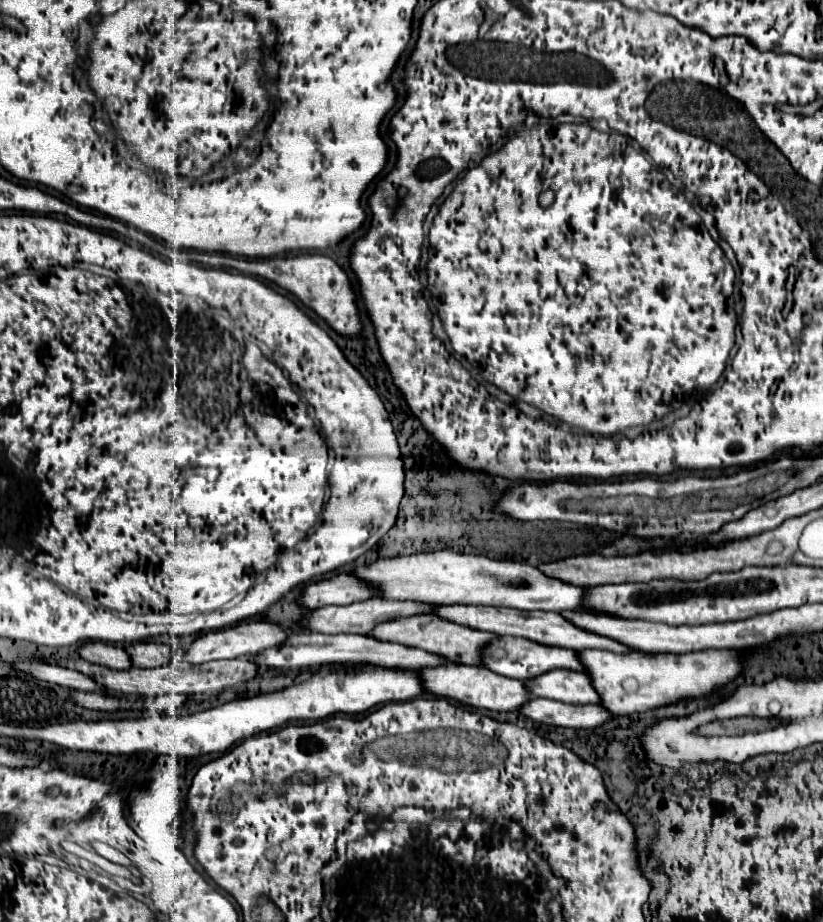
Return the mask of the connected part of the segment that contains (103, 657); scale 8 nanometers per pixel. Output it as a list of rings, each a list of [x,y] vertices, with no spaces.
[[[86,643],[80,647],[80,657],[96,663],[96,665],[104,665],[108,669],[116,669],[116,671],[128,671],[132,669],[132,659],[128,655],[128,651],[124,647],[116,647],[116,645],[98,645],[98,643]]]

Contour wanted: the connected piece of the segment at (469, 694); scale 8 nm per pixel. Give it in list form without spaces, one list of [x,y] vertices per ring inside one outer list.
[[[450,665],[450,667],[438,667],[438,669],[424,669],[420,673],[422,673],[422,681],[424,681],[428,693],[438,695],[438,697],[456,699],[456,701],[466,703],[476,709],[520,711],[530,701],[530,693],[522,681],[502,677],[498,673],[492,673],[490,669],[478,669],[478,667],[468,667],[468,665]]]

